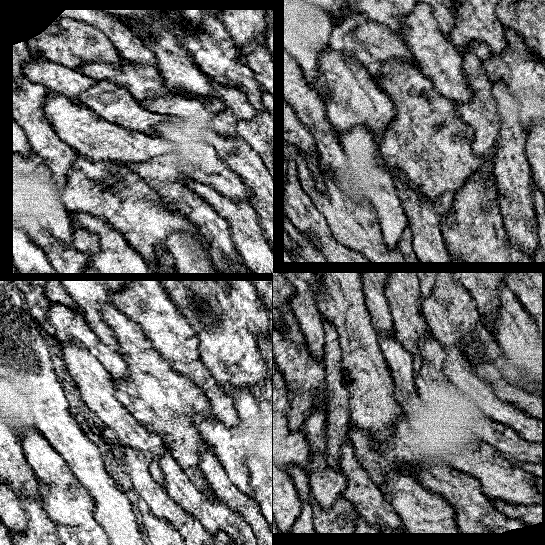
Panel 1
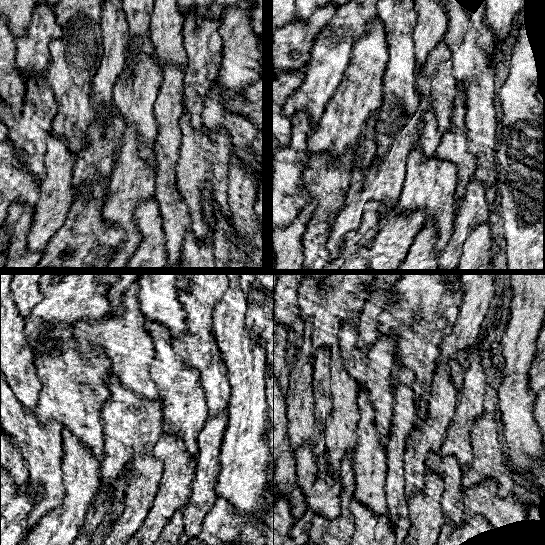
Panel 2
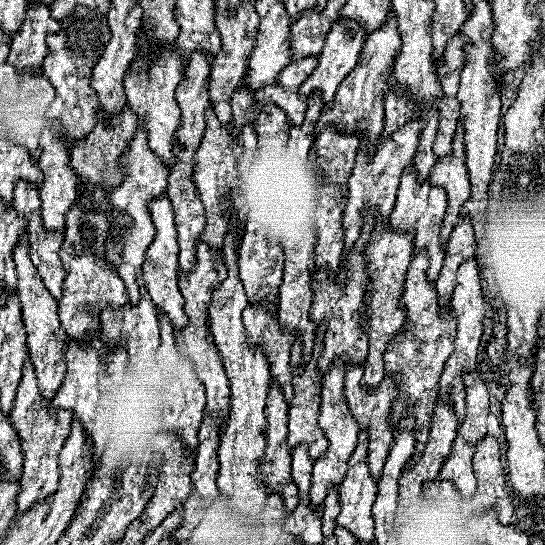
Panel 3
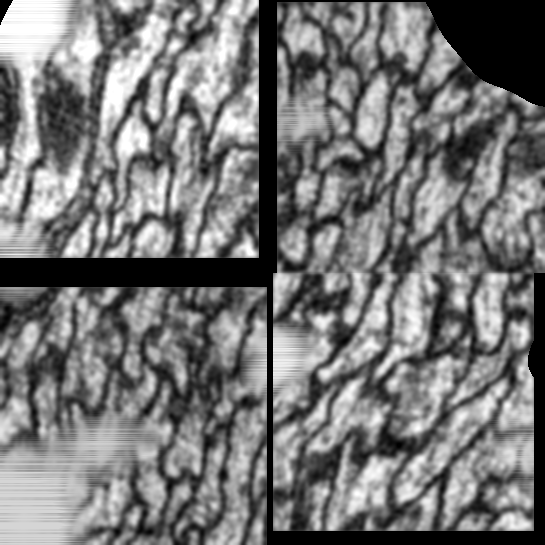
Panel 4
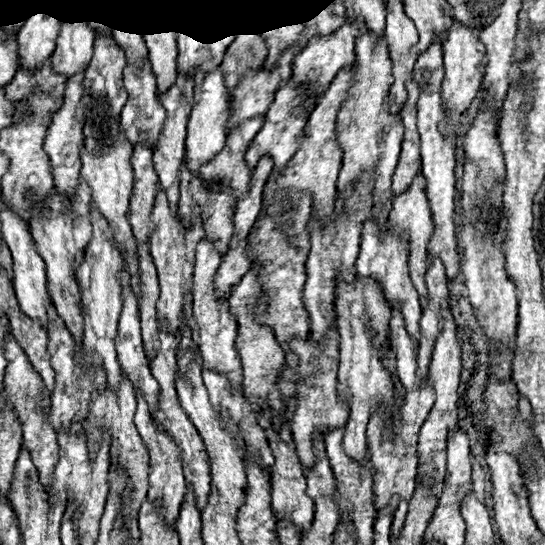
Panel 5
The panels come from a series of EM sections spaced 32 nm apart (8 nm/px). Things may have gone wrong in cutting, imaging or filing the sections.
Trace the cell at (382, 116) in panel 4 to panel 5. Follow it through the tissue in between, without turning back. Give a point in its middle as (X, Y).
(206, 130)

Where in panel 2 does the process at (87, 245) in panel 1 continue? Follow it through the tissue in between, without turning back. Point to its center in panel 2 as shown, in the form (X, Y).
(431, 139)

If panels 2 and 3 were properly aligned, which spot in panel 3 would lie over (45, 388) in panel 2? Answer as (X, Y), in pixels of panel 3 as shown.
(70, 371)

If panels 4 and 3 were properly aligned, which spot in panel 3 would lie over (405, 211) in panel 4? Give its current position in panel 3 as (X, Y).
(187, 137)

